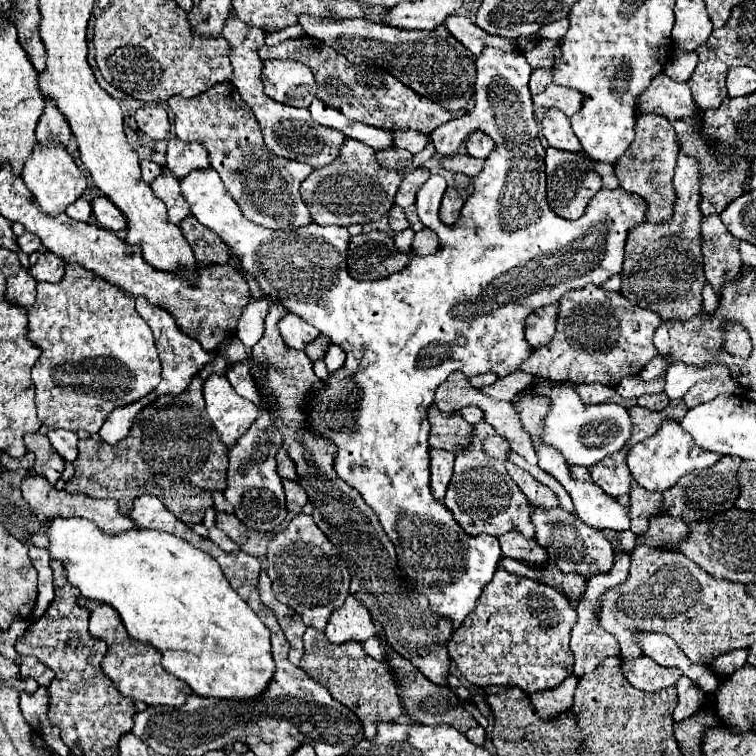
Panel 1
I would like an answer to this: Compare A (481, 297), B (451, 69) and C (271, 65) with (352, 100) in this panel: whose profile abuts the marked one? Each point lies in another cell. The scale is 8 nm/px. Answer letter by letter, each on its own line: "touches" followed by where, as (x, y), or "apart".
A: touches (441, 124)
B: touches (412, 88)
C: touches (299, 62)

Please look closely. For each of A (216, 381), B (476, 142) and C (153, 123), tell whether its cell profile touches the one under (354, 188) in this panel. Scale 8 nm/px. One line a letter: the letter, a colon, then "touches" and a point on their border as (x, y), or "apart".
A: apart
B: apart
C: apart

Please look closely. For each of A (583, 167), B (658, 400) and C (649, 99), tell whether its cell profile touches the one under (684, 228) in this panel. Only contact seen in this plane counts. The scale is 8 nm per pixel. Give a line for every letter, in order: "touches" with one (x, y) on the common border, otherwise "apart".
A: apart
B: apart
C: touches (700, 179)

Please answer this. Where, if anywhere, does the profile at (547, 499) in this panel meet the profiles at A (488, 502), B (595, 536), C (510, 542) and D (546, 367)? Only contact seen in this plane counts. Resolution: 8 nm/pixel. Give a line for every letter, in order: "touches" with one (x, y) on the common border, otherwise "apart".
A: touches (515, 482)
B: touches (543, 506)
C: apart
D: apart

